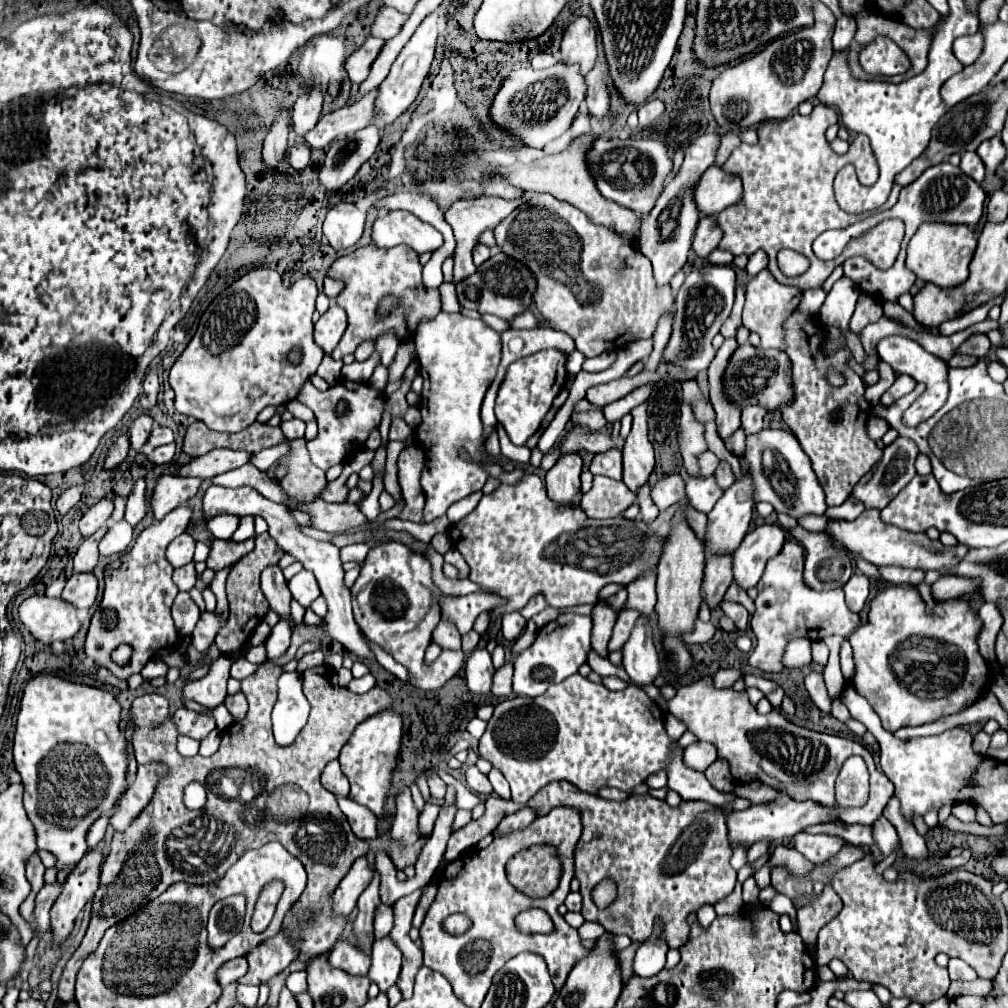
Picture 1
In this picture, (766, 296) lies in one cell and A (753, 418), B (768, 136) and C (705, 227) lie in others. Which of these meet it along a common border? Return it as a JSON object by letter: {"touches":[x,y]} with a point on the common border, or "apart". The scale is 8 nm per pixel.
{"A":"apart","B":{"touches":[782,282]},"C":"apart"}

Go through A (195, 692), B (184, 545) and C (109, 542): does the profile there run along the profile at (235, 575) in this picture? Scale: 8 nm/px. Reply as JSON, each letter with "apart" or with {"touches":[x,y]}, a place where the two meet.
{"A":{"touches":[232,652]},"B":"apart","C":"apart"}

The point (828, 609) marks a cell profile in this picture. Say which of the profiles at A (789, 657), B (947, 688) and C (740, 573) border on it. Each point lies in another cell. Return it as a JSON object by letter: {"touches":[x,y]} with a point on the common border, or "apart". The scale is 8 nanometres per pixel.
{"A":{"touches":[785,647]},"B":{"touches":[854,630]},"C":{"touches":[769,561]}}

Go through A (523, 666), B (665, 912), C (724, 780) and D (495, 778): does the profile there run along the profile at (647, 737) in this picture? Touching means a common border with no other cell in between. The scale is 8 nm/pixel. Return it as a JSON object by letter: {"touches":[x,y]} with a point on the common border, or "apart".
{"A":{"touches":[547,689]},"B":{"touches":[566,783]},"C":{"touches":[713,785]},"D":{"touches":[505,780]}}

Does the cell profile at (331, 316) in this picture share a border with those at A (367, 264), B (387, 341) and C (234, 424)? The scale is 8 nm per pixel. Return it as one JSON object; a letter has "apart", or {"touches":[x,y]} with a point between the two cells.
{"A":{"touches":[346,323]},"B":"apart","C":{"touches":[315,341]}}

